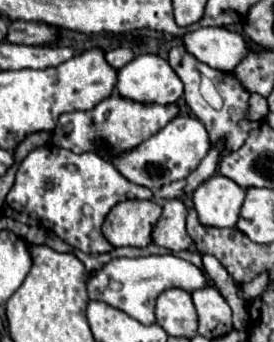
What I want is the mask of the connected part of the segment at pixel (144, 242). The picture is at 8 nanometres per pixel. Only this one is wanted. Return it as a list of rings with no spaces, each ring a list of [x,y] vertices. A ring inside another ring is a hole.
[[[127,199],[109,211],[103,223],[103,235],[113,247],[147,247],[159,217],[161,207],[155,201]]]

